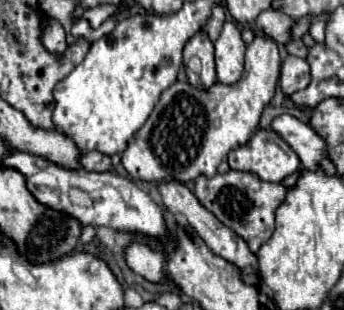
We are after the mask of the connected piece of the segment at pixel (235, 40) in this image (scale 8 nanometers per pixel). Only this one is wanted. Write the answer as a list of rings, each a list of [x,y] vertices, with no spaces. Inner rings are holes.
[[[226,22],[214,46],[216,46],[218,82],[236,84],[244,70],[244,52],[246,52],[246,44],[240,36],[238,26],[234,22]]]

